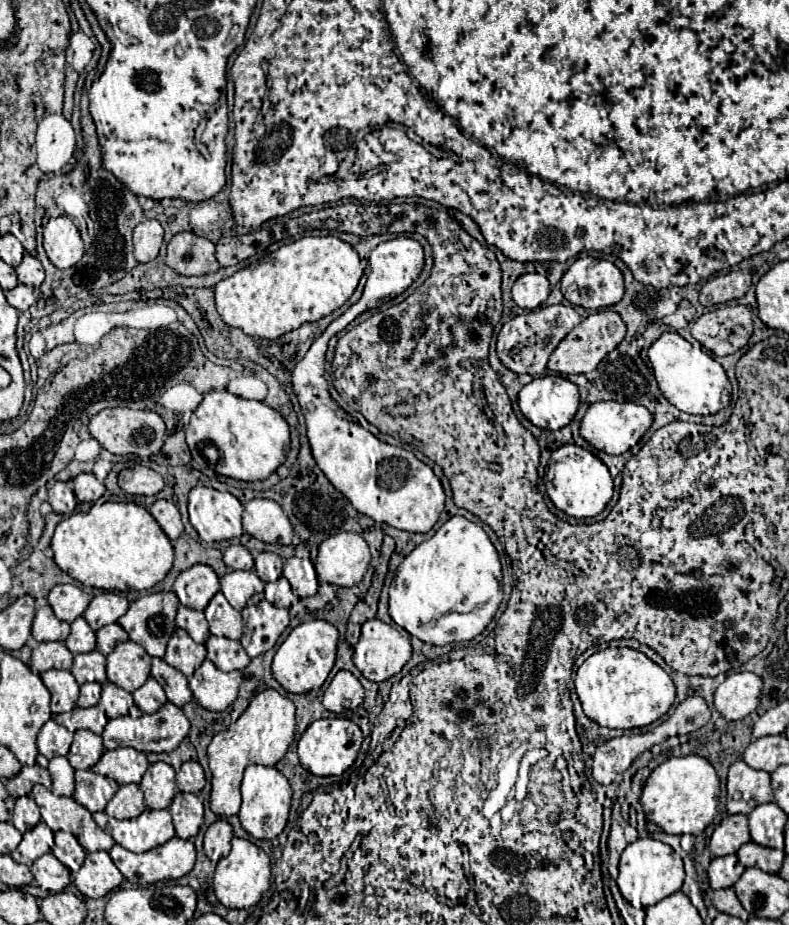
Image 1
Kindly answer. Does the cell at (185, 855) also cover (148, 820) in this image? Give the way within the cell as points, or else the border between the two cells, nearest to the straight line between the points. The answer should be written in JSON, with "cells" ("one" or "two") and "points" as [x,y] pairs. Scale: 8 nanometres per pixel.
{"cells":"two","points":[[116,844],[133,853],[145,853],[145,851],[151,851],[151,849],[164,845],[176,836]]}

